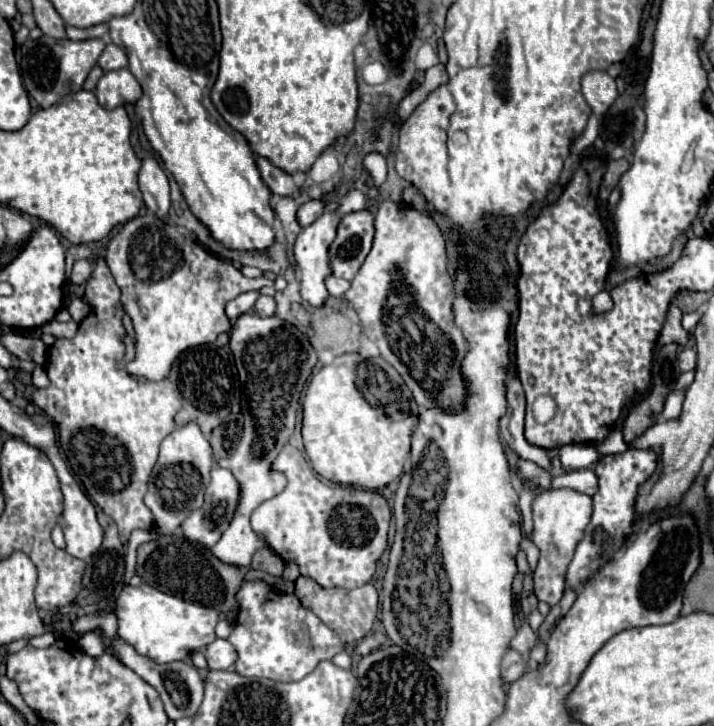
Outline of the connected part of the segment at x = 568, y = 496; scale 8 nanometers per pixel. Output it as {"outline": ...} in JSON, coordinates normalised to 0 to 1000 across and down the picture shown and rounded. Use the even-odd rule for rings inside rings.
{"outline":[[[770,674],[751,682],[745,693],[748,704],[748,734],[745,745],[756,756],[756,770],[748,784],[748,817],[756,828],[779,833],[790,820],[793,784],[804,767],[807,751],[818,740],[818,729],[829,709],[829,687],[804,674]]]}

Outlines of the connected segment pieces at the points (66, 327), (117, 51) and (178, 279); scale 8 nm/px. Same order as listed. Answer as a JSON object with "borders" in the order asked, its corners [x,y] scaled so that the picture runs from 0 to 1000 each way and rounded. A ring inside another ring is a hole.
{"borders":[[[[73,439],[67,448],[59,450],[59,459],[70,459],[76,464],[104,464],[109,453],[106,442],[95,442],[95,445],[84,445],[78,439]]],[[[154,59],[154,62],[148,62],[148,67],[143,70],[143,76],[140,76],[140,81],[137,81],[137,90],[140,90],[146,98],[174,95],[174,92],[179,92],[179,79],[176,79],[176,73],[174,73],[168,65],[162,65],[160,59]]],[[[210,291],[182,302],[165,318],[165,324],[157,326],[148,346],[148,362],[171,401],[171,417],[176,423],[176,431],[185,437],[190,456],[190,494],[182,503],[176,503],[176,508],[182,517],[204,519],[207,525],[224,525],[235,519],[244,494],[258,481],[300,472],[305,459],[319,459],[322,442],[314,431],[319,415],[325,415],[342,401],[361,401],[370,393],[381,393],[381,387],[373,382],[345,384],[322,360],[300,354],[280,335],[261,329],[249,318],[249,310]]]]}

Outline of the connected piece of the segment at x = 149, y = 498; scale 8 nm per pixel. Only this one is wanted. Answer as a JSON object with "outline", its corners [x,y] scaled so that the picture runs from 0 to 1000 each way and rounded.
{"outline":[[[275,583],[244,591],[227,607],[221,635],[207,660],[207,679],[202,682],[202,693],[216,709],[216,731],[241,737],[272,701],[280,701],[280,696],[286,693],[286,676],[291,671],[297,643],[297,616]]]}

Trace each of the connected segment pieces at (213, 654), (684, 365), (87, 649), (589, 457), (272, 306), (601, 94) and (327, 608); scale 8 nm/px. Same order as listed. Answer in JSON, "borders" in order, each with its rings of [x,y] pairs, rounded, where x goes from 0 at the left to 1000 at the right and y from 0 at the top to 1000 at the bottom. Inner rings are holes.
{"borders":[[[[303,880],[289,891],[289,910],[294,921],[325,921],[331,913],[331,894],[317,880]]],[[[955,481],[955,486],[950,489],[950,508],[958,511],[969,511],[975,506],[975,483],[972,481]]],[[[129,866],[126,872],[118,872],[109,883],[112,894],[123,902],[123,905],[140,905],[143,899],[147,899],[147,891],[143,888],[143,866]]],[[[790,613],[790,616],[784,616],[787,649],[821,646],[829,638],[835,638],[838,632],[840,632],[840,624],[835,624],[835,616],[826,616],[826,613]]],[[[364,406],[356,423],[364,437],[381,437],[387,431],[387,415],[384,409],[375,409],[375,406]]],[[[829,98],[815,106],[815,131],[832,158],[843,158],[866,134],[863,112],[846,98]]],[[[417,795],[415,820],[429,839],[434,839],[440,847],[445,847],[462,866],[468,866],[476,875],[479,886],[504,883],[521,866],[521,858],[524,858],[527,842],[529,842],[529,817],[527,817],[524,806],[518,806],[518,803],[496,811],[496,814],[485,814],[485,811],[454,811],[454,809],[443,806],[437,798]]]]}

